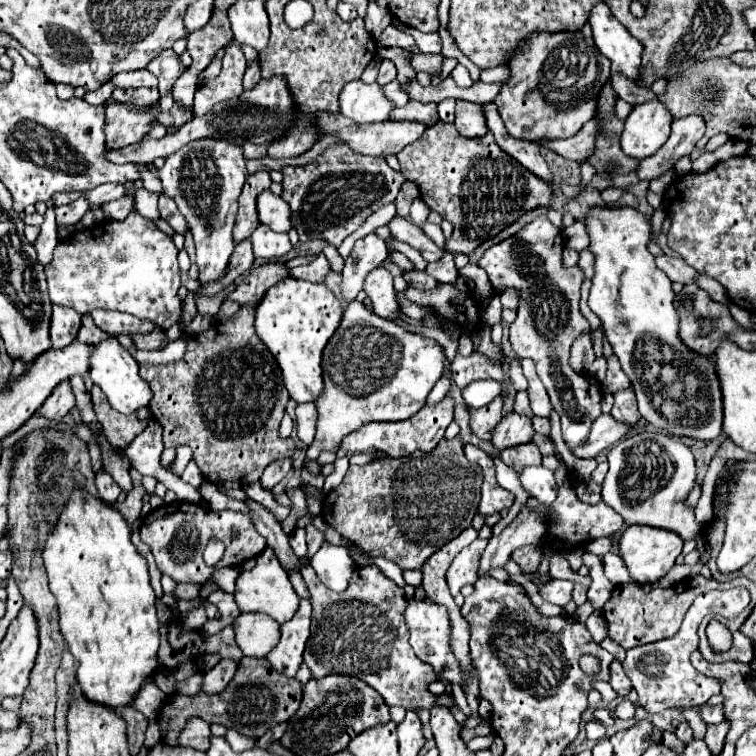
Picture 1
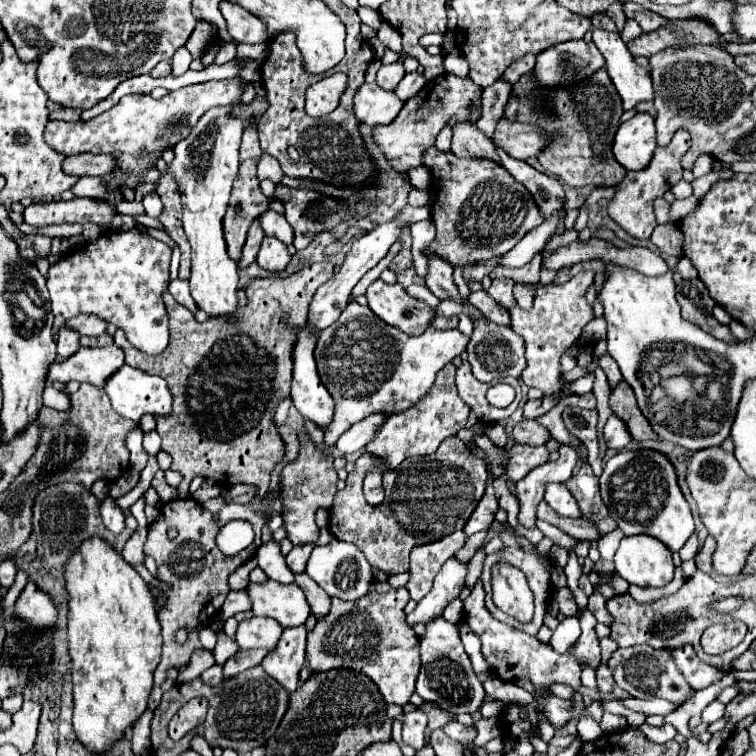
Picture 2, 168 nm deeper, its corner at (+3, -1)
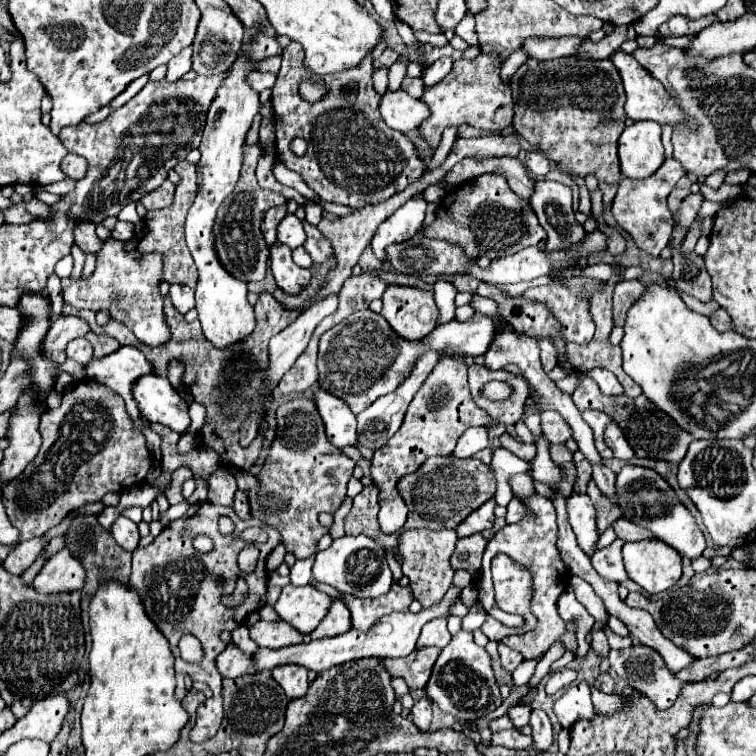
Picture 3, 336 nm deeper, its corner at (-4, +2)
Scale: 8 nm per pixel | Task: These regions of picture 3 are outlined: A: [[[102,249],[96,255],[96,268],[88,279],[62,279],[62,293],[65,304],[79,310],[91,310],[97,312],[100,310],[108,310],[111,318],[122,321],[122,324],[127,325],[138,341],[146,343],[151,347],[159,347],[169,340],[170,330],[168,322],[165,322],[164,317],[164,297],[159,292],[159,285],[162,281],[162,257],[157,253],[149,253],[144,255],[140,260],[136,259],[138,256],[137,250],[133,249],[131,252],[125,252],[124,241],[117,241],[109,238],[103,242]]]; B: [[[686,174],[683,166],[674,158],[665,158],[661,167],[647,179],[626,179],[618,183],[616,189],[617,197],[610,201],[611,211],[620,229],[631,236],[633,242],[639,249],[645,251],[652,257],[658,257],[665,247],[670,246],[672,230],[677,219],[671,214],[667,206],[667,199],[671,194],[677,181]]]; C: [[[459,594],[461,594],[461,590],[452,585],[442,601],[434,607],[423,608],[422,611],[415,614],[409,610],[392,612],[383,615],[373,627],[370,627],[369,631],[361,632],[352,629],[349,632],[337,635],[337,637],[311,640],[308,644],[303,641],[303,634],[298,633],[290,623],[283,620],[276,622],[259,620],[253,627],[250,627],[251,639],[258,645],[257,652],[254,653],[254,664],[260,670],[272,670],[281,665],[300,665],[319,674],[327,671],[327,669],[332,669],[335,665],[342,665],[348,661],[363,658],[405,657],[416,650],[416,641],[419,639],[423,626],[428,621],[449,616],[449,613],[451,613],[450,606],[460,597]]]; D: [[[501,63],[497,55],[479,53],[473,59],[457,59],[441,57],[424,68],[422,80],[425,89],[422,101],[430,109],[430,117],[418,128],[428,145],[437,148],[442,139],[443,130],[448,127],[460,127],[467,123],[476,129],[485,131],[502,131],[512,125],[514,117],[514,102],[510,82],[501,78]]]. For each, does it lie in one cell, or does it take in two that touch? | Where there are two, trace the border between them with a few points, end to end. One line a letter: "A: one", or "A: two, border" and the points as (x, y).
A: one
B: one
C: two, border (304, 642), (290, 644), (281, 648), (258, 648)
D: two, border (453, 61), (450, 70), (444, 77), (435, 84), (426, 86)

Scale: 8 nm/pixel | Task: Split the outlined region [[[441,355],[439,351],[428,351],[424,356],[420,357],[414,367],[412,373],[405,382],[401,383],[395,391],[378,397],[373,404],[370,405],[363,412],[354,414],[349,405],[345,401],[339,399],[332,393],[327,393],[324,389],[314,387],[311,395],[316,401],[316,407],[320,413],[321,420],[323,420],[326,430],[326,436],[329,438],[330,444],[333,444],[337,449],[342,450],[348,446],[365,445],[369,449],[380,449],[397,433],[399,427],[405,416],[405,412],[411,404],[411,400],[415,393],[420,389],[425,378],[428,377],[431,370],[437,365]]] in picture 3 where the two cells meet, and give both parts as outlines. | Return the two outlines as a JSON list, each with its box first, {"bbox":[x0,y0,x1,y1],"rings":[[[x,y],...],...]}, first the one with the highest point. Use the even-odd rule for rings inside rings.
[{"bbox":[356,351,441,449],"rings":[[[428,351],[424,356],[420,357],[417,361],[416,367],[414,367],[412,373],[409,375],[405,382],[401,383],[395,391],[385,395],[384,397],[378,397],[373,404],[370,405],[363,412],[356,414],[357,417],[357,431],[358,431],[358,445],[365,445],[369,449],[380,449],[382,445],[385,445],[397,433],[399,427],[402,425],[402,421],[405,416],[405,412],[411,404],[411,400],[415,393],[420,389],[425,378],[428,377],[431,370],[437,365],[441,355],[439,351]]]},{"bbox":[310,387,358,450],"rings":[[[314,387],[310,393],[316,401],[330,444],[342,450],[358,445],[357,417],[345,401],[324,389]]]}]

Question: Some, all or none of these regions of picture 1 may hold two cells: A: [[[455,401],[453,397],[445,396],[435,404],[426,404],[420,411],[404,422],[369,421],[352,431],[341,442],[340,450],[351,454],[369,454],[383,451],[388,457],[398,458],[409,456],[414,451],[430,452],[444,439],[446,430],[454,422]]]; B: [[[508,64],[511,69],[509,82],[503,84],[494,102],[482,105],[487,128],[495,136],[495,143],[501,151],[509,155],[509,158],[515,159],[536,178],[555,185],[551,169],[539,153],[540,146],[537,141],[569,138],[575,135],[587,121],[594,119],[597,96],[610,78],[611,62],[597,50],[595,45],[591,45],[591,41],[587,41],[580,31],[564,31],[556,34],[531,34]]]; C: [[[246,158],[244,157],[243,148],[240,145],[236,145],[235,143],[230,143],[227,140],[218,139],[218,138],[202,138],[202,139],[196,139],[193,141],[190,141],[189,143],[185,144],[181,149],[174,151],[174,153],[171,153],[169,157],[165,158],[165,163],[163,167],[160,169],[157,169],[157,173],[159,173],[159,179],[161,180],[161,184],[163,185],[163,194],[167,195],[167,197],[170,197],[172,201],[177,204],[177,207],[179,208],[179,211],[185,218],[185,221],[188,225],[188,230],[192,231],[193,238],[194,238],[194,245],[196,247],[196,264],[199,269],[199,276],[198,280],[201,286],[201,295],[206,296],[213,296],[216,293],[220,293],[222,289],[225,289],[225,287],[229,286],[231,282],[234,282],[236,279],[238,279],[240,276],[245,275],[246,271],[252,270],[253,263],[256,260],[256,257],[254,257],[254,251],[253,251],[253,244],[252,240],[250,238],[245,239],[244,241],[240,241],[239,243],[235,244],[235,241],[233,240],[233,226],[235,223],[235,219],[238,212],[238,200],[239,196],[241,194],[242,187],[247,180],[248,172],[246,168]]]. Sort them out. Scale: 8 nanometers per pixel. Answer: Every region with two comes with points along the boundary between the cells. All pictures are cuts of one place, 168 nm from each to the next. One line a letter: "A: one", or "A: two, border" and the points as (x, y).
A: one
B: two, border (494, 102), (497, 114), (506, 130), (512, 136), (536, 141)
C: two, border (236, 244), (229, 258), (224, 276), (218, 281), (202, 286)

